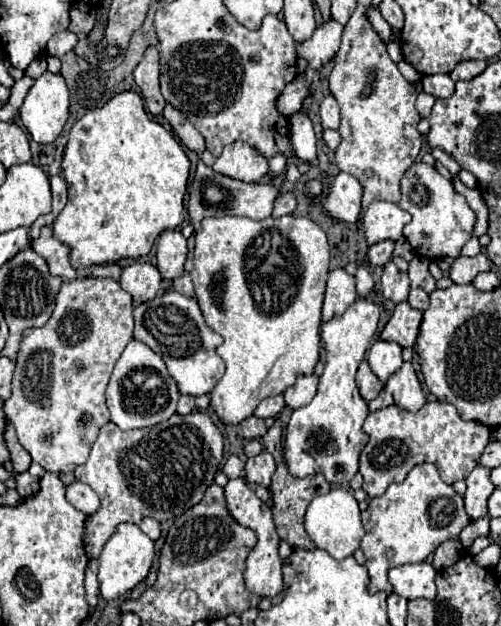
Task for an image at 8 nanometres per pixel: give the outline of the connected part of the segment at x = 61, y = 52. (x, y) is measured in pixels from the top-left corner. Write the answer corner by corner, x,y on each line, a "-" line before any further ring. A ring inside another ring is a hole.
69,30
55,34
49,44
47,44
47,56
55,56
55,58
63,58
67,52
71,52
77,44
77,36

